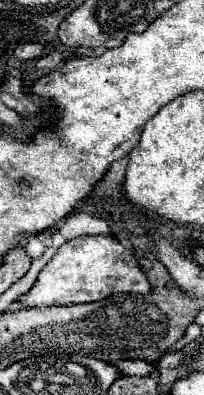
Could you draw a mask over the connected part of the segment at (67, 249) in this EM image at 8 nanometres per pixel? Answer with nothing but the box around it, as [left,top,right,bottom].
[17,235,151,307]

